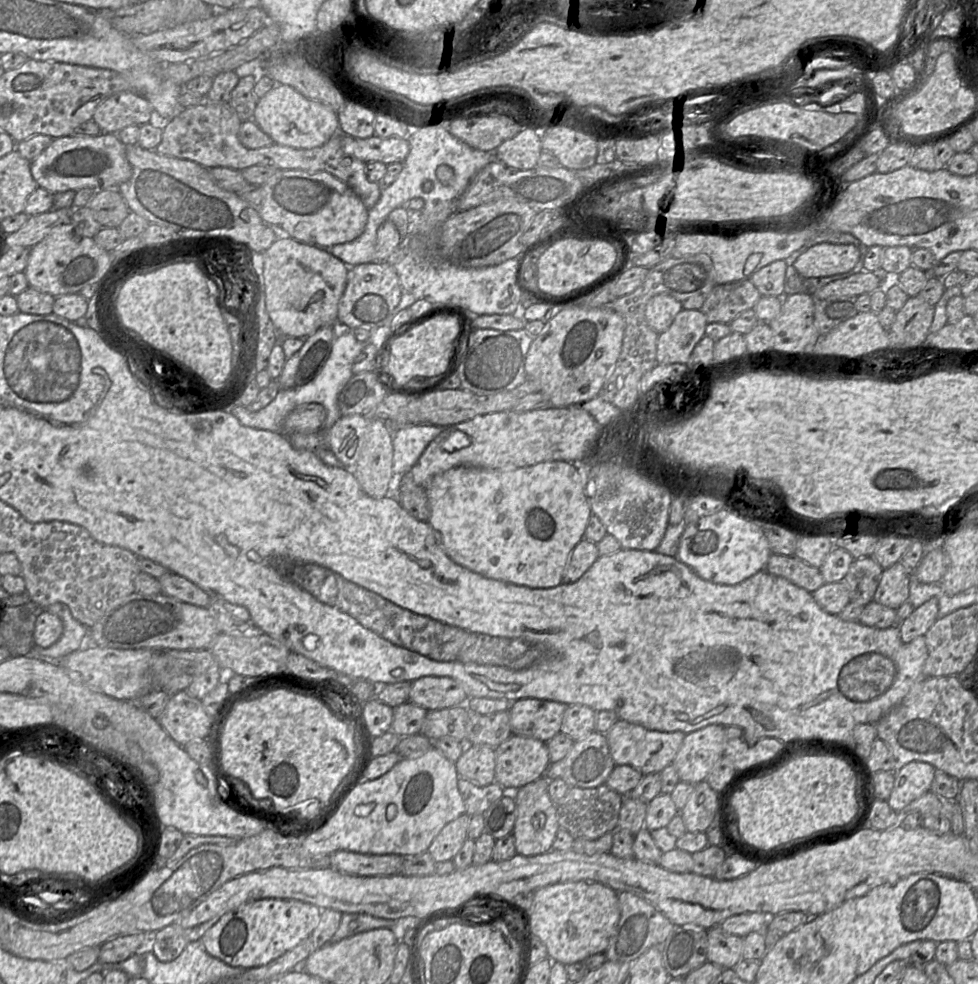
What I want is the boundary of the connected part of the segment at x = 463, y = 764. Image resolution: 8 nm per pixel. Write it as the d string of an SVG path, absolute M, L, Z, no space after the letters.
M466 745L455 763L460 778L479 787L495 782L495 748L486 745Z

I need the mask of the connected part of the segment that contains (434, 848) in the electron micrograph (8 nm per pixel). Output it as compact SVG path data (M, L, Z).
M466 813L459 816L446 824L434 838L428 852L436 862L453 860L468 838L467 832L470 818L471 816Z

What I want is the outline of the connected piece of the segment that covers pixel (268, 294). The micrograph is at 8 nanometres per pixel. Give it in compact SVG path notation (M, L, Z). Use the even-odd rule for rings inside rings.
M280 235L263 255L266 309L280 338L308 338L321 327L337 323L338 303L345 290L349 271L344 262L329 249L298 241L290 235Z

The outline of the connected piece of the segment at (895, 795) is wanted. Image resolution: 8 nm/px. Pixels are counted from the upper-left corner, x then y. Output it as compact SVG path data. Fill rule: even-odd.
M912 761L903 766L899 771L894 771L894 786L889 799L887 800L890 807L900 812L914 800L931 791L931 785L936 775L937 769L926 762Z

